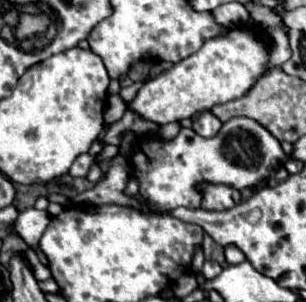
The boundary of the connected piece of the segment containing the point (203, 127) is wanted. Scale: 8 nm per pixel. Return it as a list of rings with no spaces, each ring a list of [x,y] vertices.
[[[203,112],[201,118],[193,122],[191,128],[193,128],[199,136],[203,136],[203,138],[213,138],[213,136],[217,136],[217,132],[221,130],[221,122],[219,122],[211,112]]]

